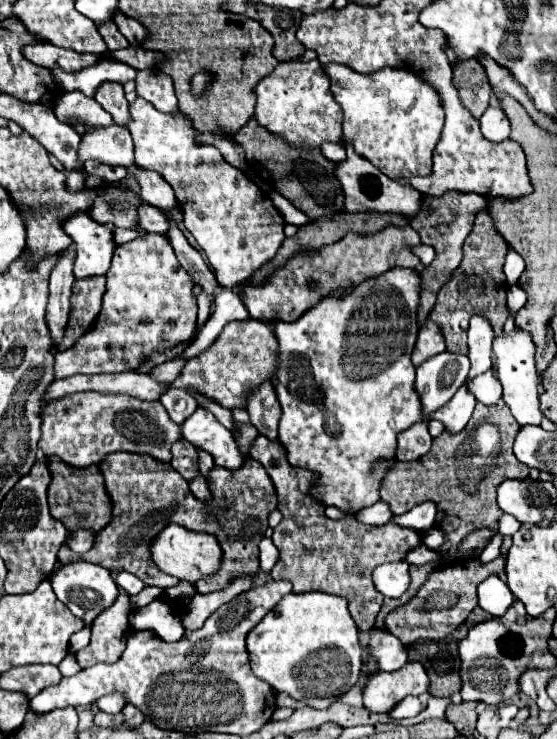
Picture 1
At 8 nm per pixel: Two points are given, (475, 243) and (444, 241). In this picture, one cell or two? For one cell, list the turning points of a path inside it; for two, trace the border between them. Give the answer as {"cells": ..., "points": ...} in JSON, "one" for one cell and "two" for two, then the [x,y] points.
{"cells":"two","points":[[429,319],[430,312],[436,305],[439,291],[452,279],[453,273],[460,267],[463,258],[463,245],[469,236]]}

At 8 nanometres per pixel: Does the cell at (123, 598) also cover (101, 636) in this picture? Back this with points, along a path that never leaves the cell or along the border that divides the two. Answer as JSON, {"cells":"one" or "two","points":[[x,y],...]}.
{"cells":"one","points":[[116,619]]}

